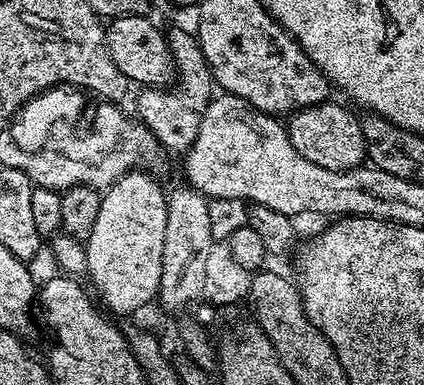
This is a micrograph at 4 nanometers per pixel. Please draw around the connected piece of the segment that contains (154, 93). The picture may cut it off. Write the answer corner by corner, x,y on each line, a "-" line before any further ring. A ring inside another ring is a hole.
185,29
168,30
170,53
176,65
175,80
168,87
145,87
137,97
137,113
142,125
147,126
157,141
170,154
184,155
199,135
205,108
215,96
213,73
196,36
-
173,152
173,153
172,153

